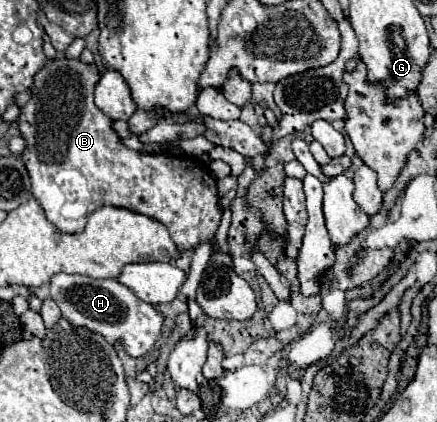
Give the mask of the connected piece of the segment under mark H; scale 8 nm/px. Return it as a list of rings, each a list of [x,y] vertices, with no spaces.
[[[56,273],[50,281],[50,297],[74,327],[84,327],[90,333],[98,333],[110,345],[120,341],[126,353],[134,359],[146,357],[162,335],[164,315],[158,313],[154,305],[138,299],[132,289],[116,279],[92,279],[84,275]]]

